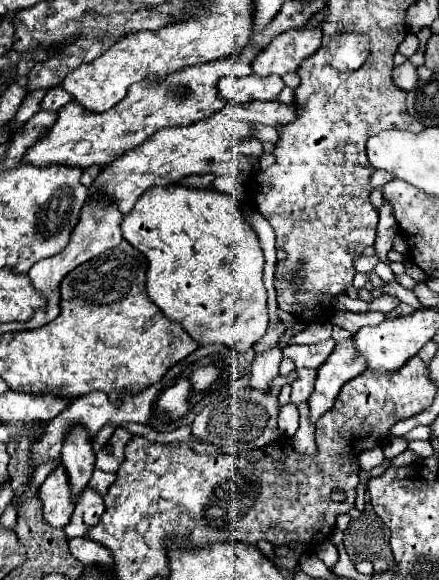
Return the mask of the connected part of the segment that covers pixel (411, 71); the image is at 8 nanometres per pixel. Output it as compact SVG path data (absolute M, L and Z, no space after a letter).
M405 62L403 66L397 66L397 68L393 70L393 76L391 76L391 78L395 80L395 86L397 86L397 88L409 92L409 90L417 84L417 70L415 70L409 62Z

